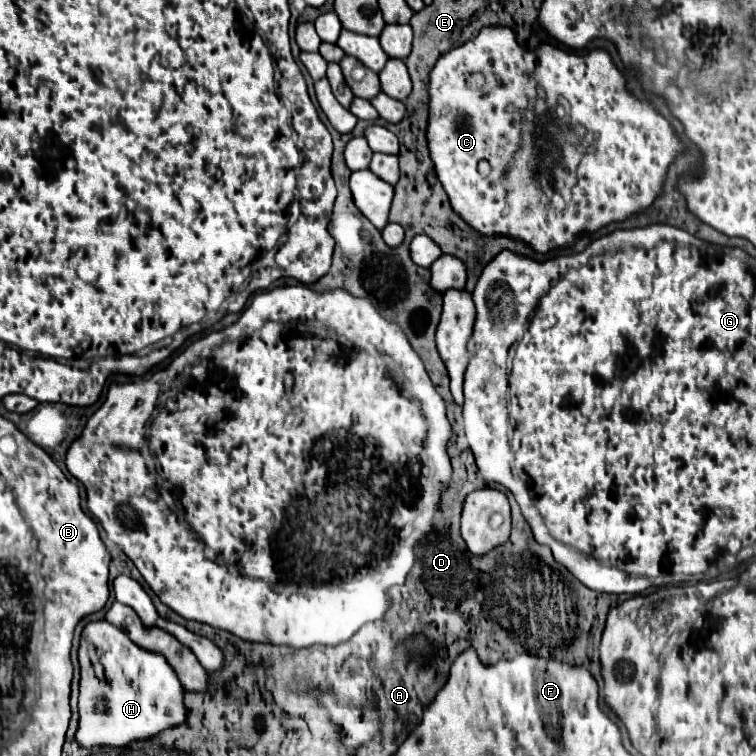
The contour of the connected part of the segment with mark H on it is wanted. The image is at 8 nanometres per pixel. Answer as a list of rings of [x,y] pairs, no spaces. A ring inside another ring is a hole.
[[[106,620],[86,624],[82,636],[94,646],[102,672],[94,672],[87,646],[80,646],[80,720],[76,730],[78,746],[126,748],[132,742],[154,738],[162,730],[188,722],[188,708],[184,704],[186,690],[178,680],[176,670],[166,662],[164,656],[136,646],[128,634],[124,634],[124,630],[112,626]],[[102,702],[106,702],[106,712],[102,710]]]

